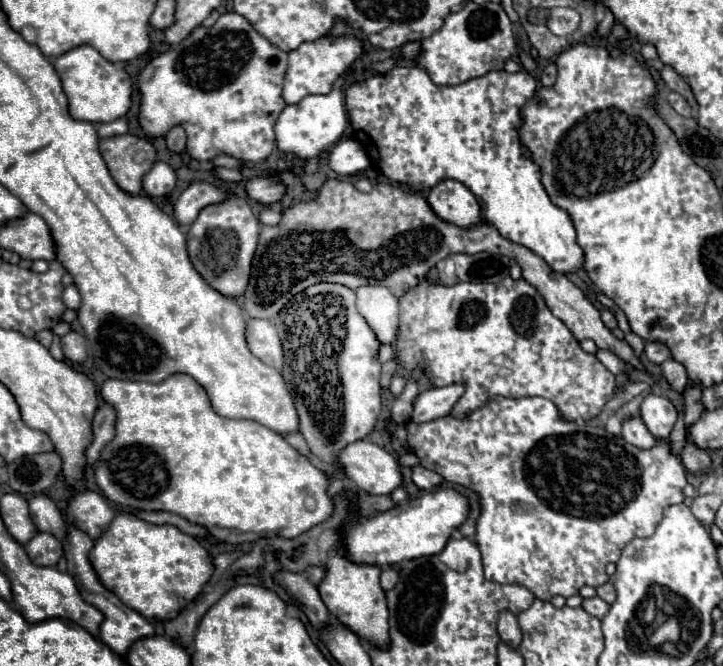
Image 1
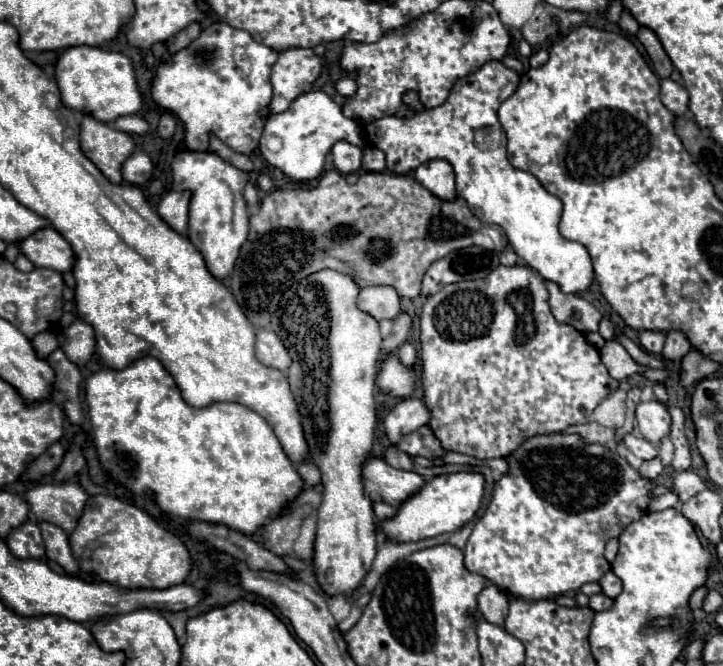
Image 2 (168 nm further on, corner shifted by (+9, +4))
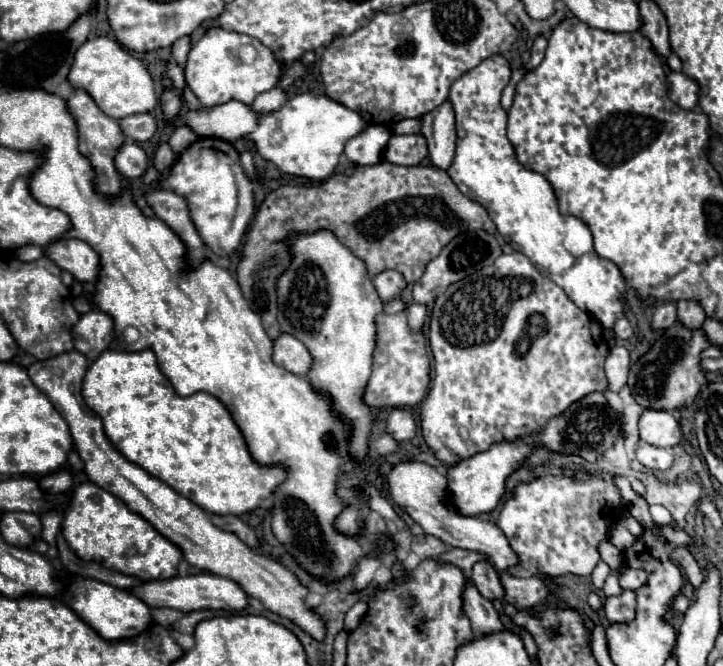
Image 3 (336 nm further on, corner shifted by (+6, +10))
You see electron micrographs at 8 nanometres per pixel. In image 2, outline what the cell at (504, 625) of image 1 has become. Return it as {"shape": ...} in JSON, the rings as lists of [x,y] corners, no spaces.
{"shape":[[[496,584],[486,586],[480,594],[478,594],[478,610],[482,612],[482,616],[492,622],[502,626],[504,618],[508,616],[508,594],[504,590],[500,590]]]}

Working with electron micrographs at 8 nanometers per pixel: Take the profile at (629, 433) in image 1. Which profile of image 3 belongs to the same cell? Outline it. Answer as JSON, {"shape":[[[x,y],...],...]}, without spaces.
{"shape":[[[641,440],[637,446],[637,460],[645,468],[657,472],[657,470],[667,470],[673,464],[675,456],[673,456],[673,450],[669,450],[669,448],[655,448]]]}

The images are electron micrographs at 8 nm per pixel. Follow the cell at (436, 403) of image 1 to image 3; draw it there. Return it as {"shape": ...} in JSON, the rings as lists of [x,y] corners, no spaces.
{"shape":[[[393,408],[389,418],[387,418],[387,432],[399,442],[413,438],[415,432],[417,432],[417,424],[415,424],[415,418],[413,418],[411,410]]]}

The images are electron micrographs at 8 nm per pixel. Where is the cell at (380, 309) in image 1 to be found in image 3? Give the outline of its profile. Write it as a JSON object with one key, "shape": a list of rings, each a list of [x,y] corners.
{"shape":[[[385,270],[385,272],[377,274],[373,278],[373,284],[375,284],[375,290],[377,290],[379,298],[383,300],[383,304],[391,302],[393,298],[399,298],[403,288],[407,286],[403,276],[399,272],[395,272],[395,270]]]}

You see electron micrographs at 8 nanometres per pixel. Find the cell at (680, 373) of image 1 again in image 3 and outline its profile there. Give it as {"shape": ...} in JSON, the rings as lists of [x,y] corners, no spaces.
{"shape":[[[679,300],[677,302],[677,322],[683,324],[683,328],[699,330],[705,322],[705,312],[697,302],[691,300]]]}

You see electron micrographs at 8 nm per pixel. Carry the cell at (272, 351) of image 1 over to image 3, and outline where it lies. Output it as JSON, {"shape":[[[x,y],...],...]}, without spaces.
{"shape":[[[281,334],[273,340],[273,360],[281,368],[299,376],[305,376],[311,368],[309,350],[291,334]]]}

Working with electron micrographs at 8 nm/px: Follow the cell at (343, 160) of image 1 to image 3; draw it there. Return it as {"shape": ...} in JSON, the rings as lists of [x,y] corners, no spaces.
{"shape":[[[369,126],[363,134],[351,138],[345,144],[345,156],[357,166],[369,166],[383,160],[383,150],[391,130],[387,126]]]}

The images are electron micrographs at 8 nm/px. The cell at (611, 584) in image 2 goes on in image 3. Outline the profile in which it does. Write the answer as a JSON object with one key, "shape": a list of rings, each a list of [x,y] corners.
{"shape":[[[625,568],[621,574],[619,574],[619,586],[623,590],[637,590],[641,584],[645,584],[647,580],[647,574],[643,570],[631,570],[631,568]]]}

